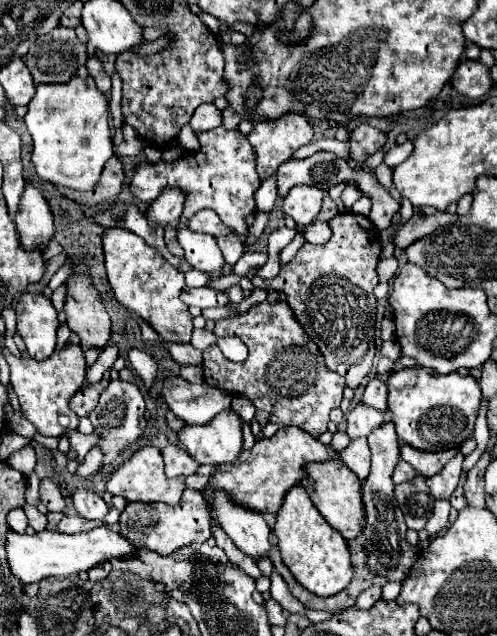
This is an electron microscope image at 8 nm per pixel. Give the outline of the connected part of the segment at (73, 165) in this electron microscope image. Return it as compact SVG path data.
M75 76L67 84L39 84L35 90L35 98L29 102L25 124L29 128L29 134L33 136L33 146L35 146L31 162L35 166L37 176L41 176L41 180L51 182L53 186L65 186L79 192L95 188L95 184L101 178L105 162L113 156L113 140L109 128L107 98L97 90L91 76L87 80Z

